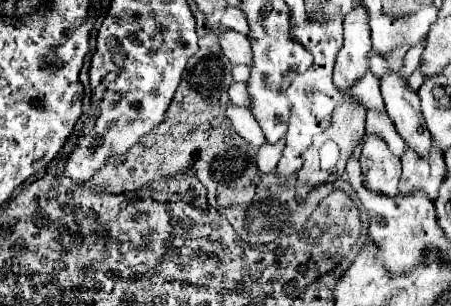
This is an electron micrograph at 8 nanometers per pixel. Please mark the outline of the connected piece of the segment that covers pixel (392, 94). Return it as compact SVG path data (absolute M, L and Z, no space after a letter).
M387 68L387 74L381 76L381 94L389 118L395 122L395 128L403 136L405 144L419 154L427 154L431 134L421 112L421 98L417 90L409 88L409 80L401 74L401 68Z

